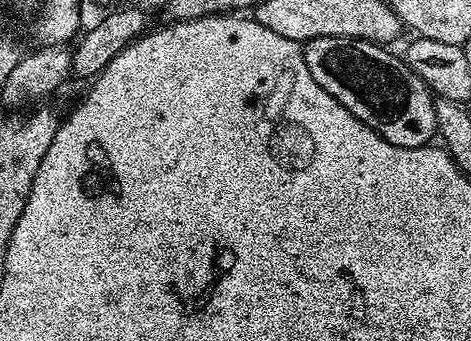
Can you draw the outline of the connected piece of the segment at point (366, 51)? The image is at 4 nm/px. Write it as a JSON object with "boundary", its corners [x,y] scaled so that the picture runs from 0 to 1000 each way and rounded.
{"boundary":[[[684,106],[682,111],[660,111],[656,123],[643,126],[645,173],[650,199],[658,199],[658,223],[726,305],[769,364],[794,375],[803,399],[811,399],[828,422],[851,428],[854,434],[887,434],[907,428],[928,402],[926,375],[926,287],[909,249],[892,232],[856,167],[839,170],[830,158],[830,144],[796,123],[773,123],[764,111],[711,111],[709,106]]]}

